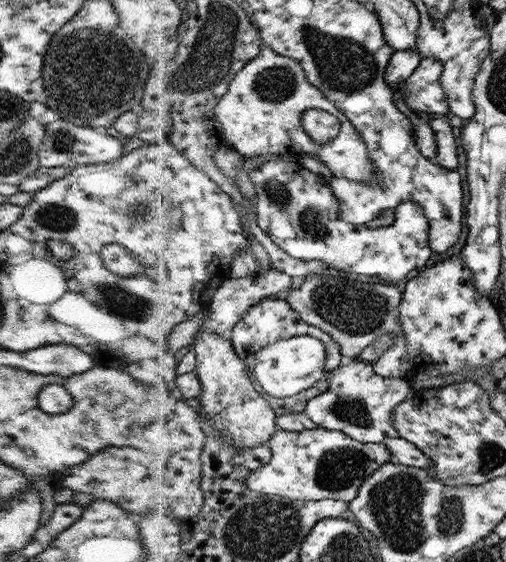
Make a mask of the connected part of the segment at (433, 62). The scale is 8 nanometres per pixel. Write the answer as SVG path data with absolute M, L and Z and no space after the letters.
M423 57L418 68L405 80L405 102L412 110L424 110L434 117L450 112L440 77L443 66L439 60Z

